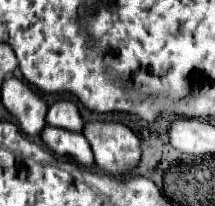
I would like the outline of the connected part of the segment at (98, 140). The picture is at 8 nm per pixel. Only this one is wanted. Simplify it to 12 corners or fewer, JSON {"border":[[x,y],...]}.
{"border":[[86,123],[96,165],[122,177],[140,141],[122,123]]}

